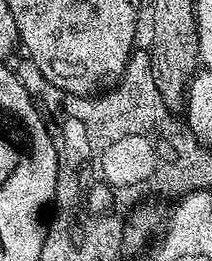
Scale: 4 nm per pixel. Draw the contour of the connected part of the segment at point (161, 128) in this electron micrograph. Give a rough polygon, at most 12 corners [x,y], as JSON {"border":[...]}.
{"border":[[139,49],[118,87],[57,89],[29,61],[17,74],[46,118],[57,183],[71,173],[145,185],[133,153],[184,123]]}

